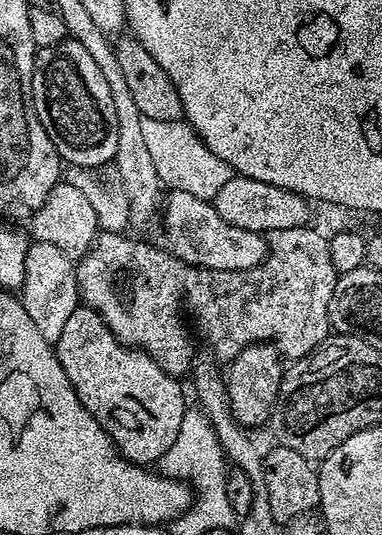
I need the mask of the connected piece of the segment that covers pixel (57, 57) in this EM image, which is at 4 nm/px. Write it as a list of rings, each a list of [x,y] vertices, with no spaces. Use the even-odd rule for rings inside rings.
[[[68,37],[51,47],[37,48],[32,97],[44,133],[70,167],[99,169],[113,160],[117,143],[115,102],[99,66],[80,41]]]

